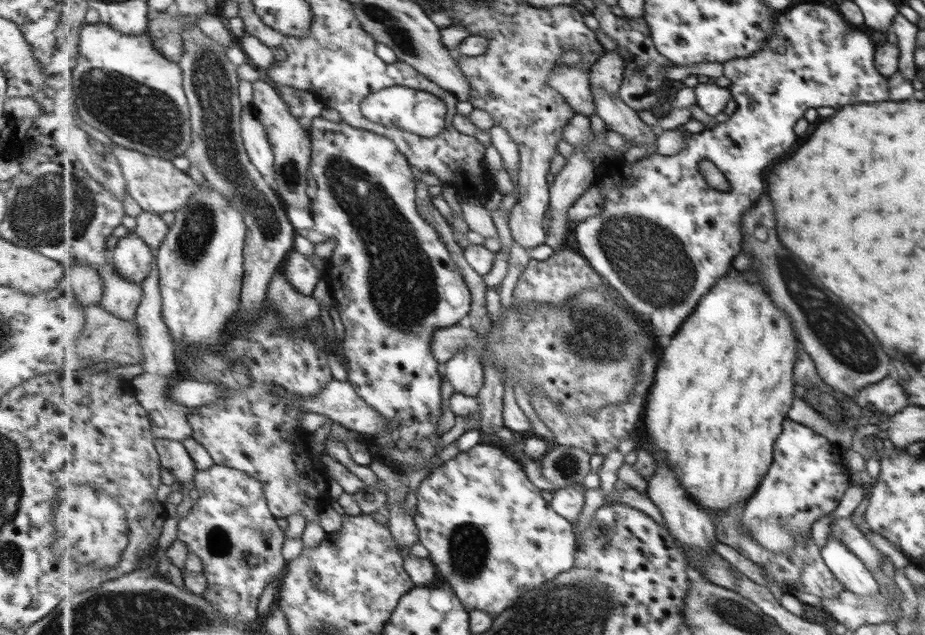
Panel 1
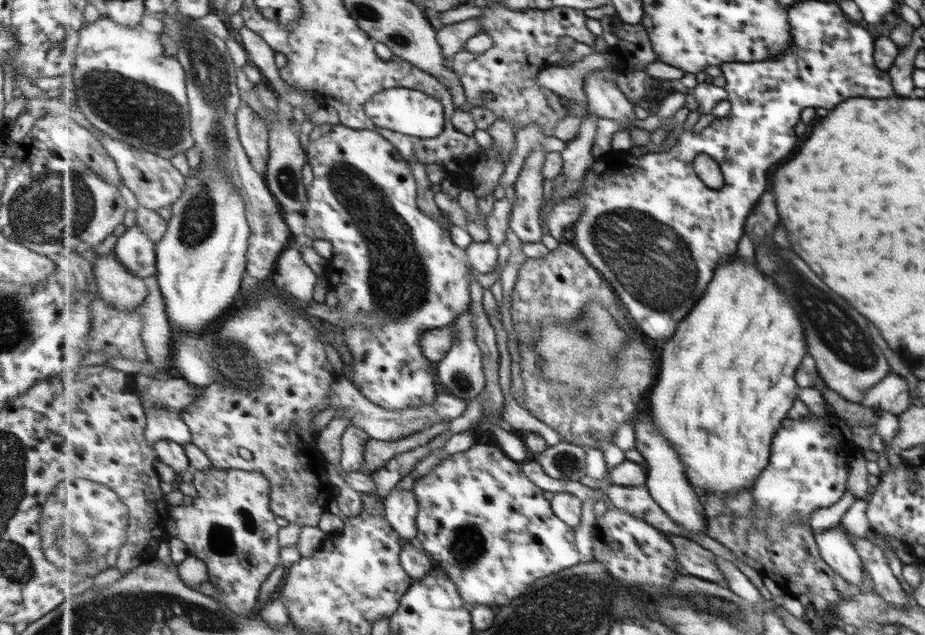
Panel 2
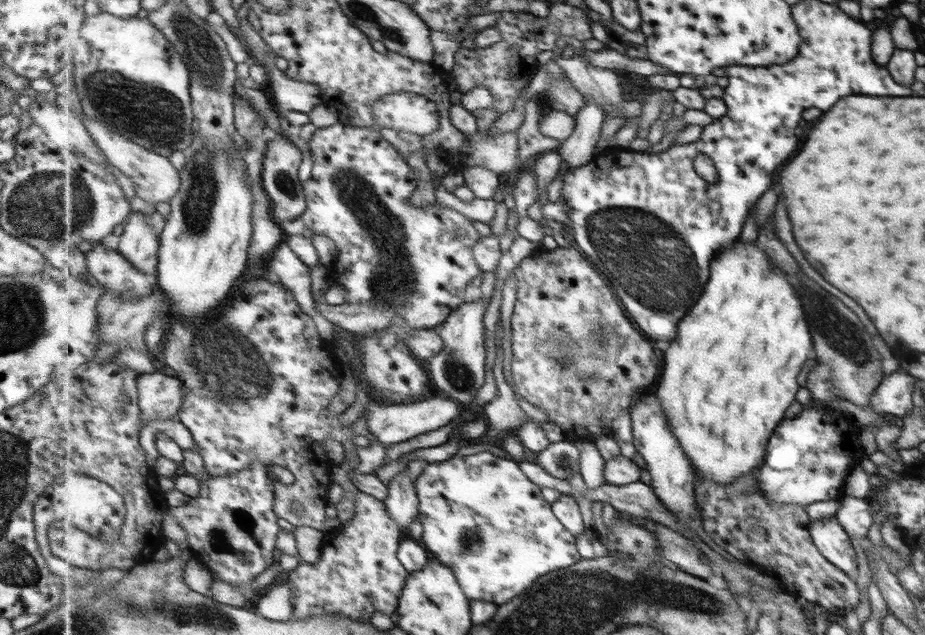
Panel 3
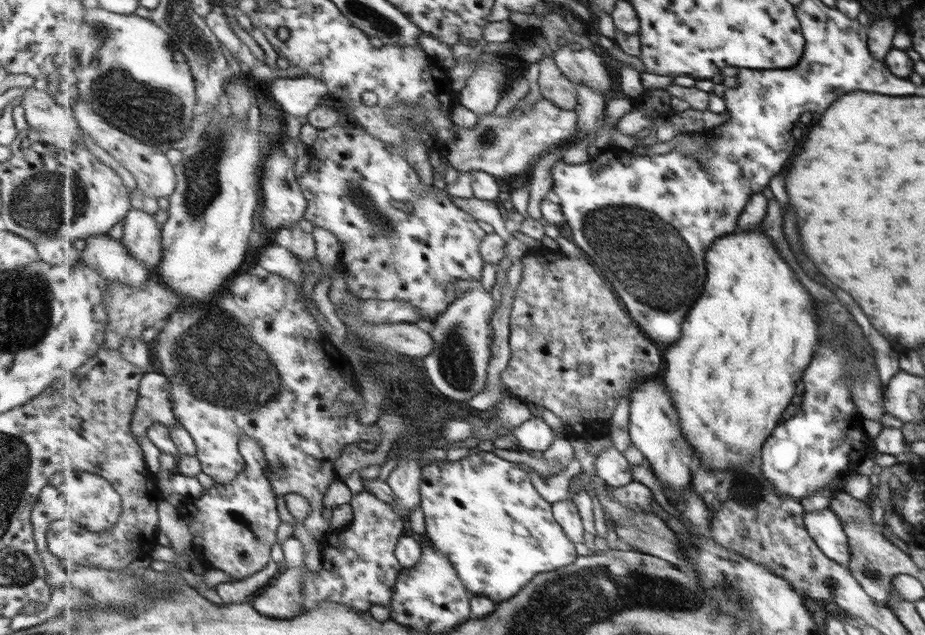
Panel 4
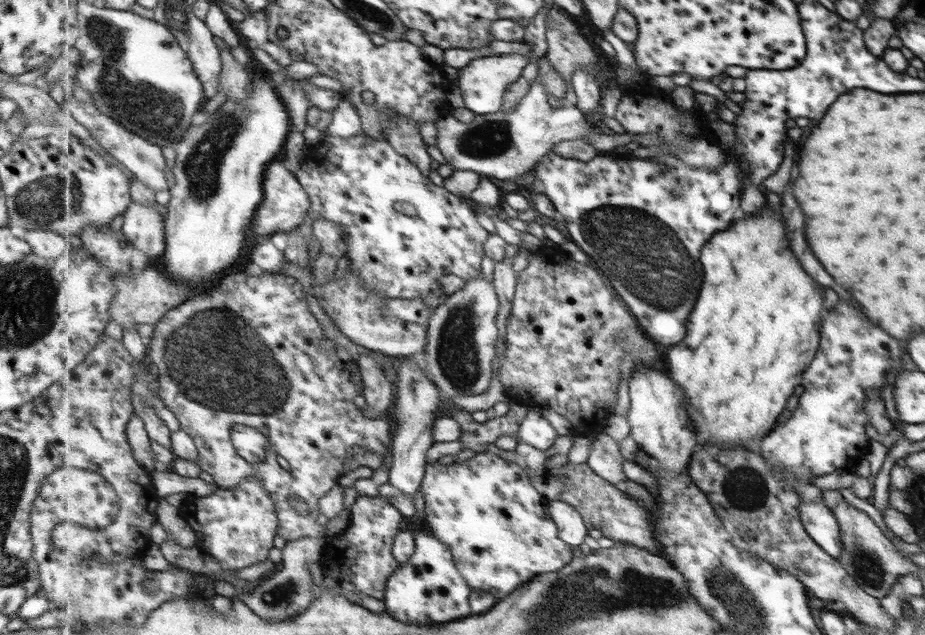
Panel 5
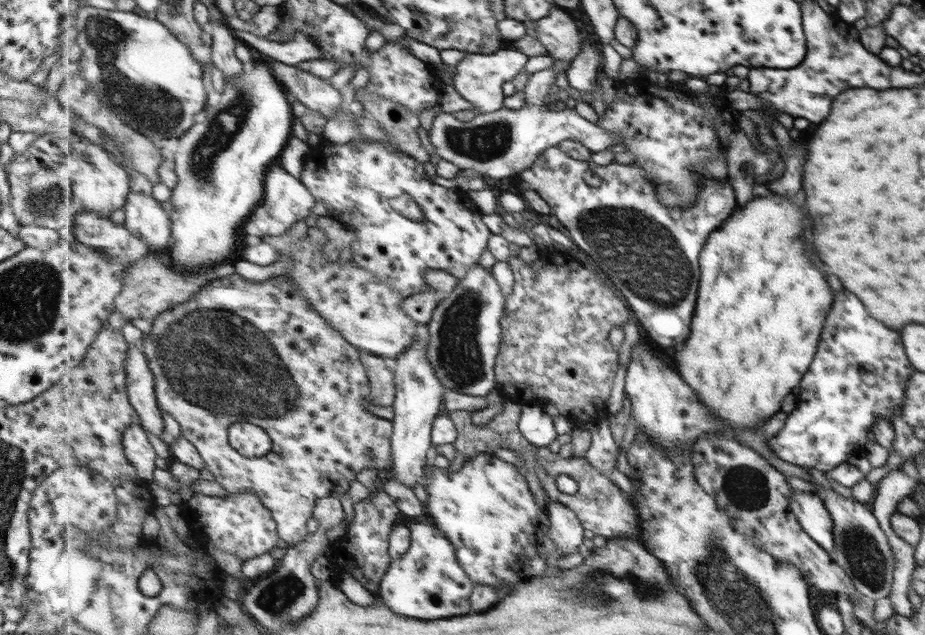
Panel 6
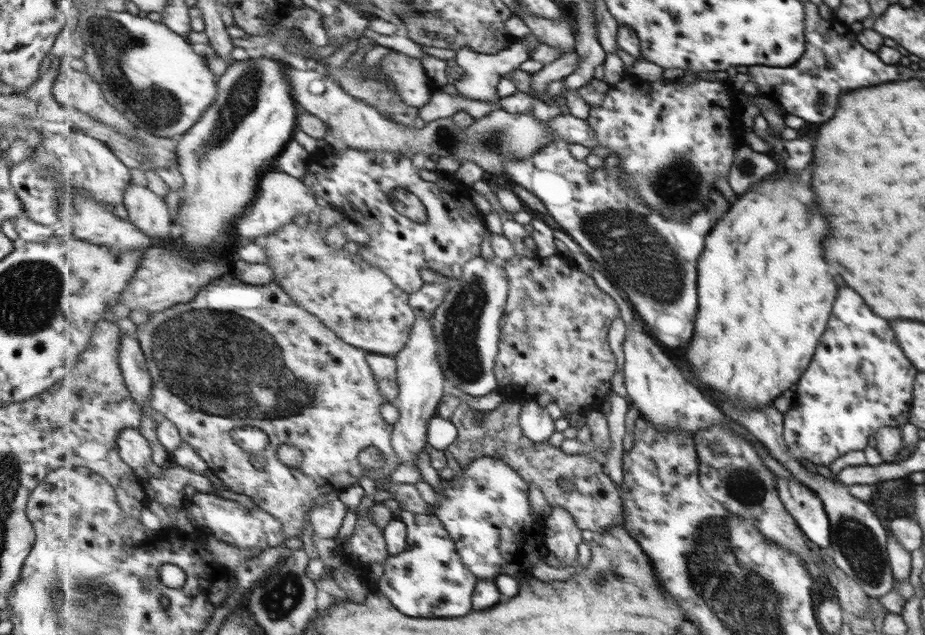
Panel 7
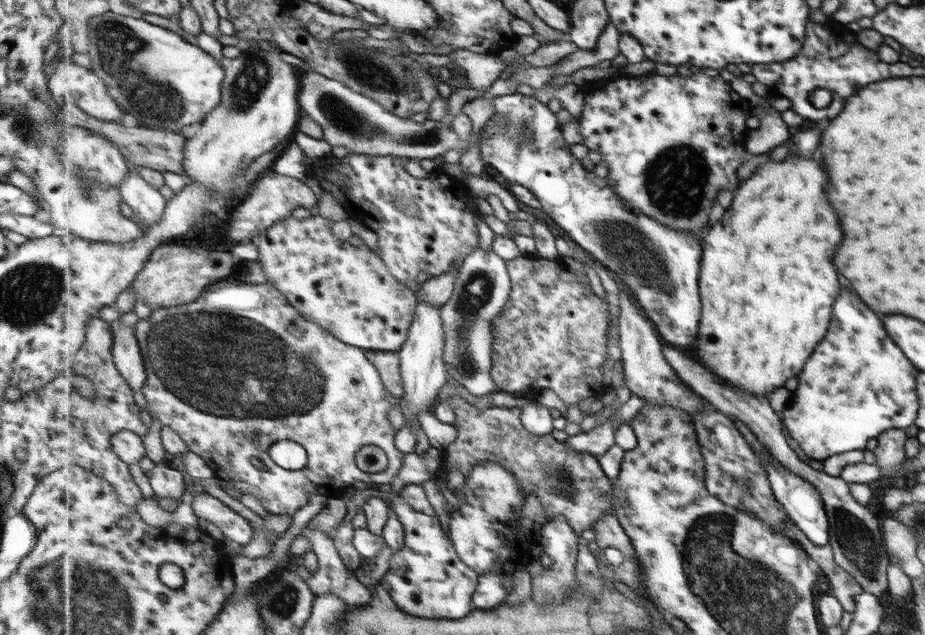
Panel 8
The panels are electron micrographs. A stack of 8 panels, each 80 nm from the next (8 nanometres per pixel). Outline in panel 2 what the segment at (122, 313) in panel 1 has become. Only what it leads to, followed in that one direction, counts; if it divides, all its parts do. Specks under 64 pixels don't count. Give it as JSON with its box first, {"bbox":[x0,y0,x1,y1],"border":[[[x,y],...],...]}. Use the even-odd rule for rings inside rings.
{"bbox":[93,255,150,310],"border":[[[115,255],[99,256],[93,262],[99,298],[118,310],[134,310],[143,304],[150,289],[146,279],[135,276]]]}

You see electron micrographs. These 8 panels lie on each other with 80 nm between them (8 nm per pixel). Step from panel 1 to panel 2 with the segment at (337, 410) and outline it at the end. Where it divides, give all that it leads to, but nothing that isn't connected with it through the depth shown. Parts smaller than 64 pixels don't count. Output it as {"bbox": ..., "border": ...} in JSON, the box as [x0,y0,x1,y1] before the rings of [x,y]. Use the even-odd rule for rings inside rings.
{"bbox":[329,376,469,441],"border":[[[344,376],[336,380],[335,388],[331,388],[331,396],[329,396],[329,399],[331,399],[330,408],[339,409],[336,417],[350,418],[352,426],[361,428],[373,439],[384,441],[404,439],[417,432],[428,430],[433,424],[443,421],[450,422],[454,418],[459,418],[461,414],[465,414],[465,410],[467,410],[467,406],[469,406],[468,400],[463,400],[463,398],[459,398],[459,396],[442,394],[437,396],[437,401],[435,401],[433,405],[409,408],[407,411],[391,411],[383,409],[381,406],[371,402],[371,400],[367,399],[360,390],[353,385],[351,380],[348,380]]]}

